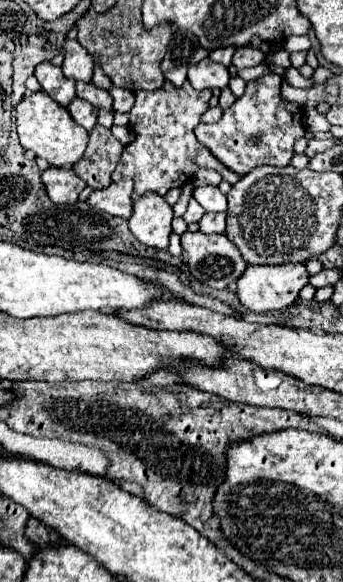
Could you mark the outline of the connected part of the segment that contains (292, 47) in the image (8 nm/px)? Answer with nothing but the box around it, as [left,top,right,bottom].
[285,37,309,53]

